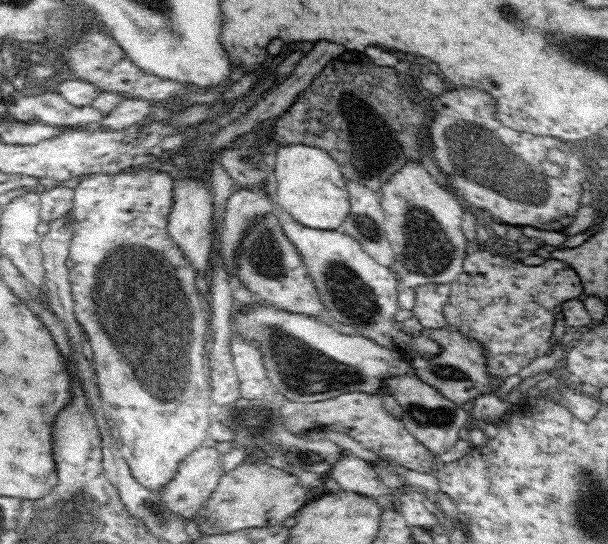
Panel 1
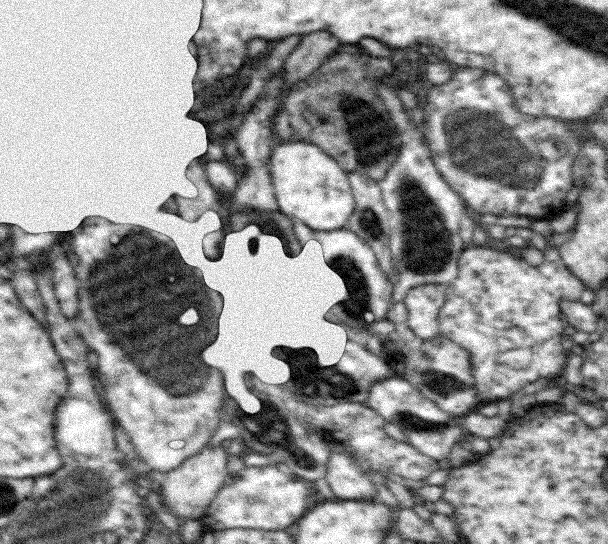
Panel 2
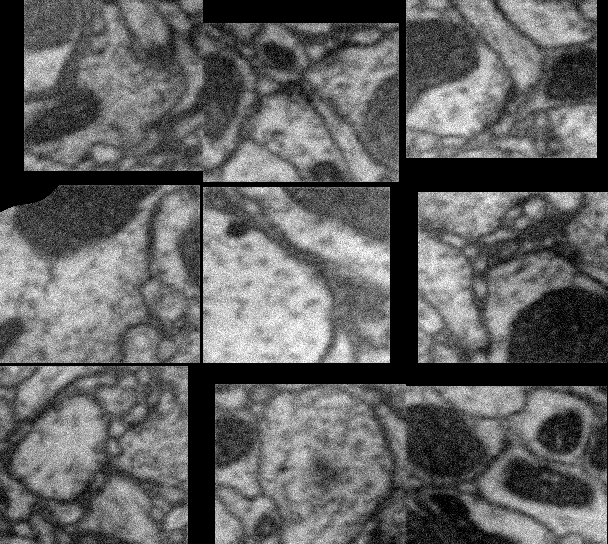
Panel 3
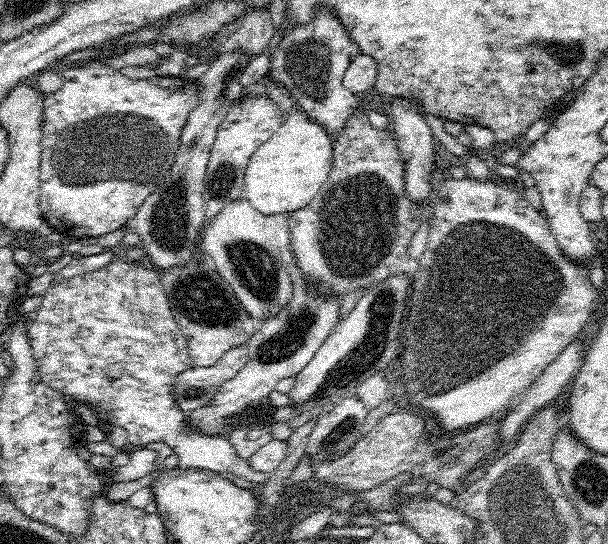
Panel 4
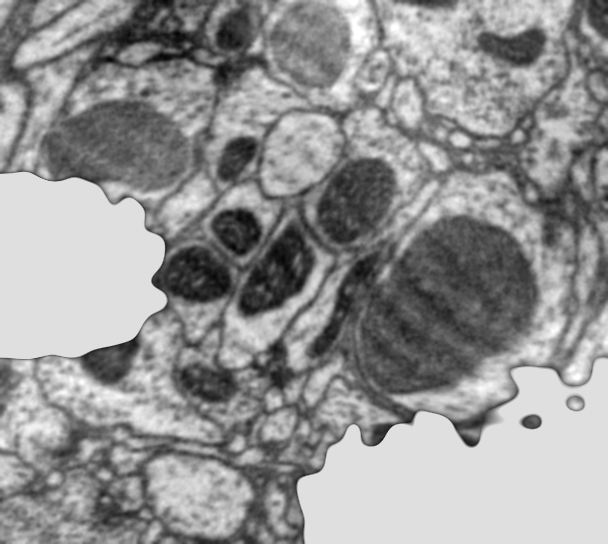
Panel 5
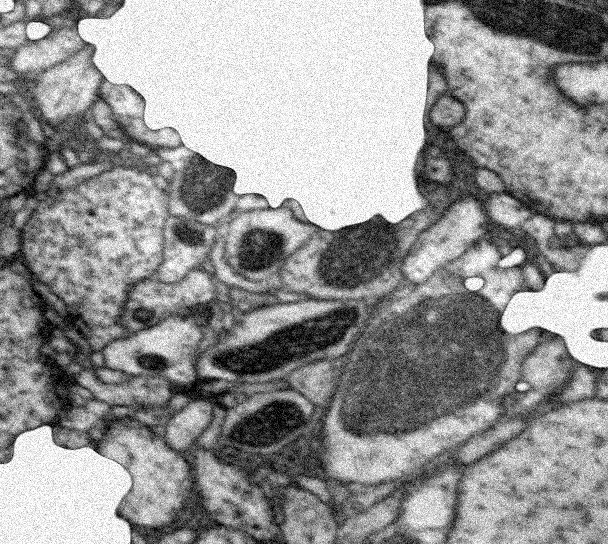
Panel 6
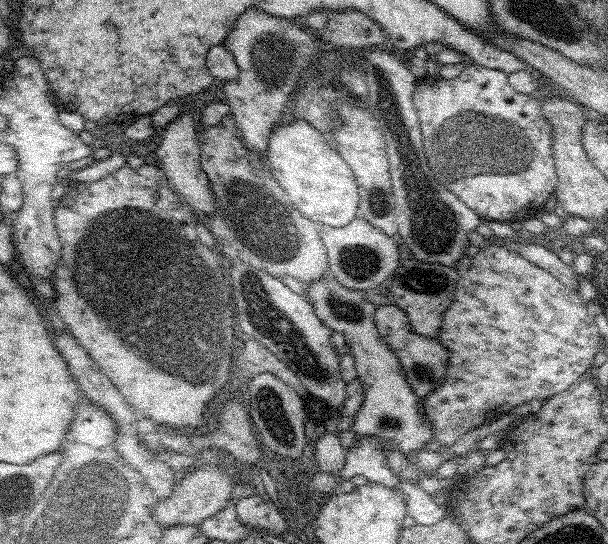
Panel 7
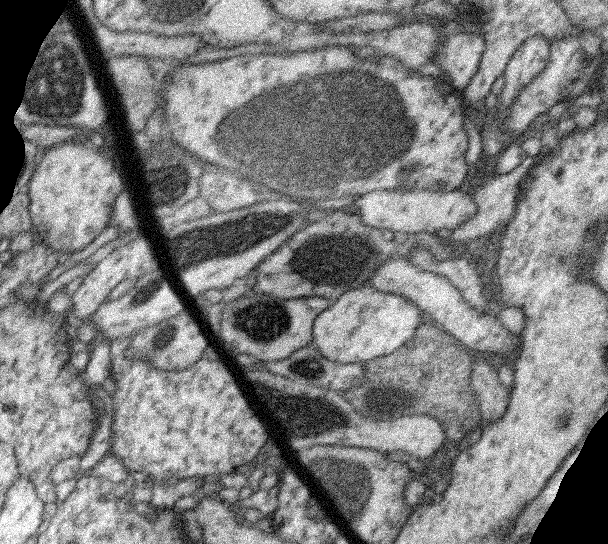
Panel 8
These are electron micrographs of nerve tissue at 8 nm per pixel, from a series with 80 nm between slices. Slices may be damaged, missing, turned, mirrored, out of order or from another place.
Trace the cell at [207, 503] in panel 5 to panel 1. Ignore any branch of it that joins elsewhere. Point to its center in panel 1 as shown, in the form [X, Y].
[335, 528]

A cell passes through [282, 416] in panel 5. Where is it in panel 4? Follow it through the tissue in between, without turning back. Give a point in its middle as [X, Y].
[269, 456]

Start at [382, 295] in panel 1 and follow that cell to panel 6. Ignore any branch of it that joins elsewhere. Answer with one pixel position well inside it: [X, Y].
[259, 242]

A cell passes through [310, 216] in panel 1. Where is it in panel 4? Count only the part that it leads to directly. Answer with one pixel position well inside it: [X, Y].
[283, 170]

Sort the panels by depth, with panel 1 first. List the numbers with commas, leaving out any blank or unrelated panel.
1, 2, 8, 6, 7, 4, 3, 5

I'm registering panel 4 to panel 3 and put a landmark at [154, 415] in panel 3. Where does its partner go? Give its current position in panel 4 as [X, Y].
[94, 500]

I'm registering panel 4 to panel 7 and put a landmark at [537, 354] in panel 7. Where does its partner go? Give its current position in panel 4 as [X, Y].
[87, 351]

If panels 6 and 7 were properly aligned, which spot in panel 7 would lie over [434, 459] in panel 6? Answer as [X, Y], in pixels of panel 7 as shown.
[108, 381]

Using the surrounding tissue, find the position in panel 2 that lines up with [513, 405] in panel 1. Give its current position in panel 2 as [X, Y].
[514, 414]

